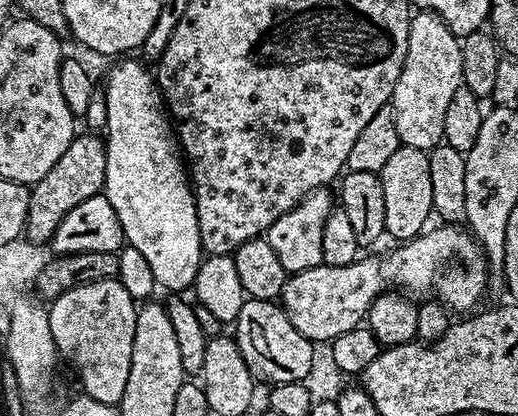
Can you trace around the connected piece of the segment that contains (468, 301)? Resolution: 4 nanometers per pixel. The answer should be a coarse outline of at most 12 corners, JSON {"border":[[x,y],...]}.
{"border":[[458,224],[388,257],[290,274],[289,323],[313,343],[360,328],[388,291],[474,310],[487,255]]}

